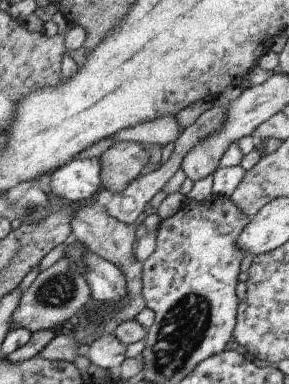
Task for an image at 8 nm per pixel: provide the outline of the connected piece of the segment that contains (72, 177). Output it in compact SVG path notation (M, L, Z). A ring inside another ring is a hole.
M79 158L53 171L49 188L56 198L79 202L91 198L101 183L98 158Z

